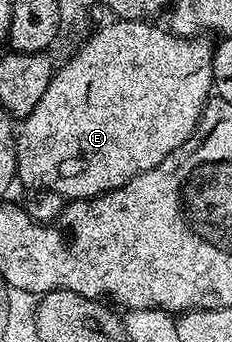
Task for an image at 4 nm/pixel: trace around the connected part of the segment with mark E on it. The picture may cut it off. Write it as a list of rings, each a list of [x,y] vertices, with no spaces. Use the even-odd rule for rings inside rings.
[[[110,19],[103,29],[98,29],[63,65],[59,64],[54,71],[54,77],[48,83],[48,91],[44,91],[40,103],[21,122],[20,128],[16,133],[18,143],[18,172],[16,174],[19,182],[23,181],[30,189],[34,191],[45,191],[60,195],[67,202],[89,201],[92,197],[99,197],[101,193],[107,193],[113,189],[118,189],[122,185],[128,184],[136,175],[144,171],[152,171],[176,147],[185,143],[196,131],[198,121],[202,118],[202,108],[206,106],[208,98],[211,96],[214,88],[214,53],[215,46],[202,38],[202,35],[192,37],[177,37],[171,33],[169,28],[156,25],[149,20],[126,21],[119,19]]]

